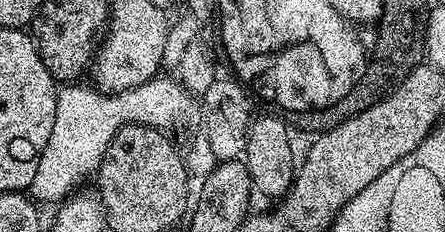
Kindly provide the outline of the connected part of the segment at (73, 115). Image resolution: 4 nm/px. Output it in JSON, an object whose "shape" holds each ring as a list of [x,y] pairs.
{"shape":[[[156,75],[141,83],[141,87],[120,93],[104,93],[94,87],[86,89],[83,83],[64,84],[58,90],[53,132],[49,134],[49,143],[45,143],[45,151],[41,151],[41,163],[37,163],[37,175],[33,175],[30,196],[39,203],[66,201],[90,173],[91,176],[98,174],[105,151],[122,125],[148,125],[171,131],[178,121],[185,120],[191,109],[192,94],[174,76],[163,76]]]}

